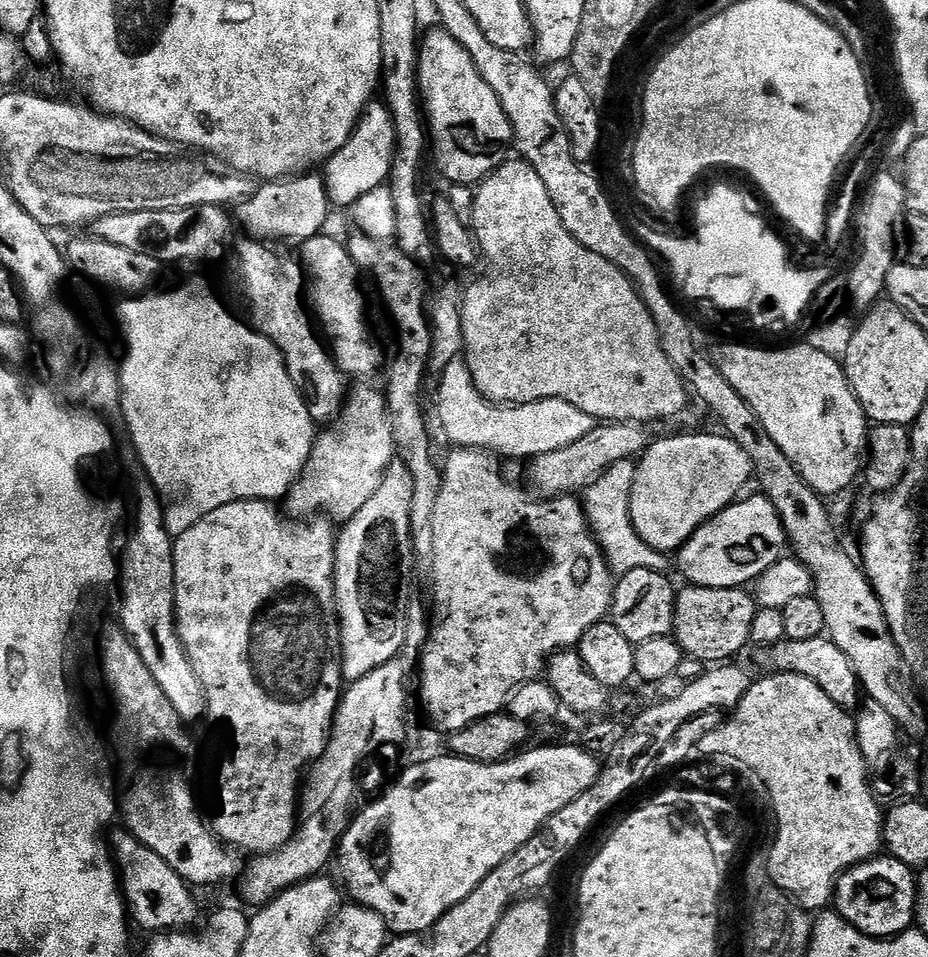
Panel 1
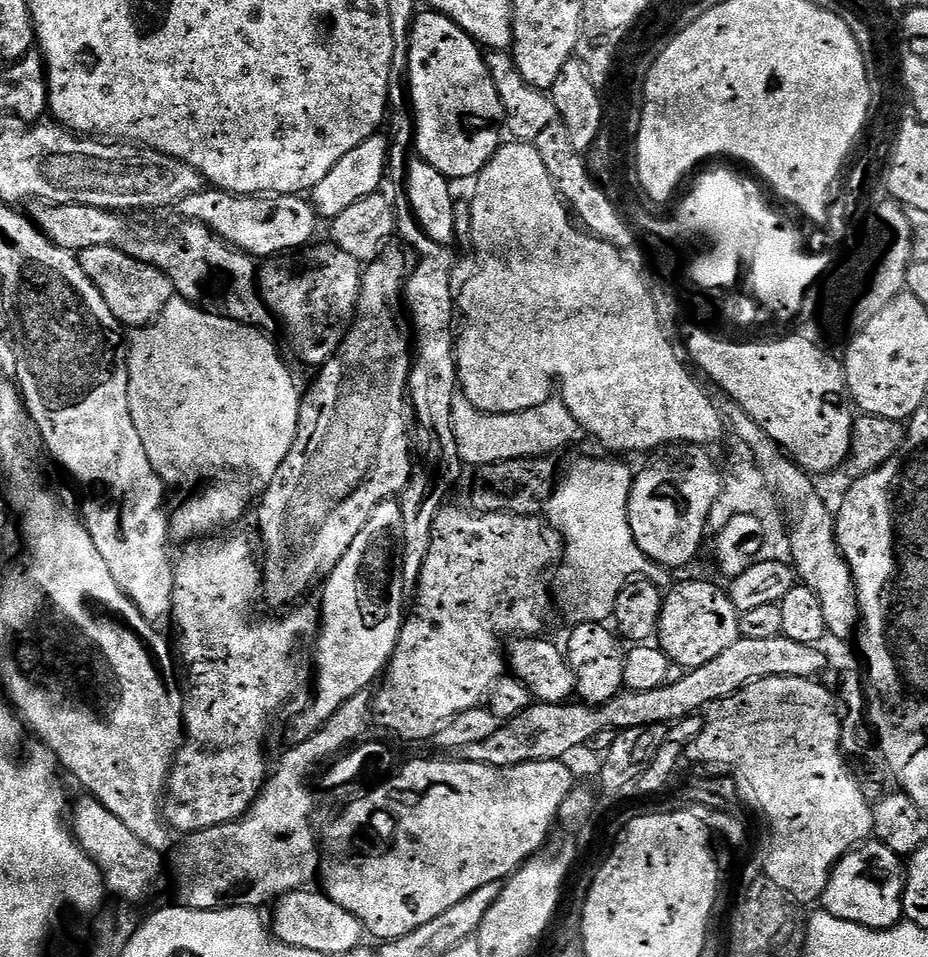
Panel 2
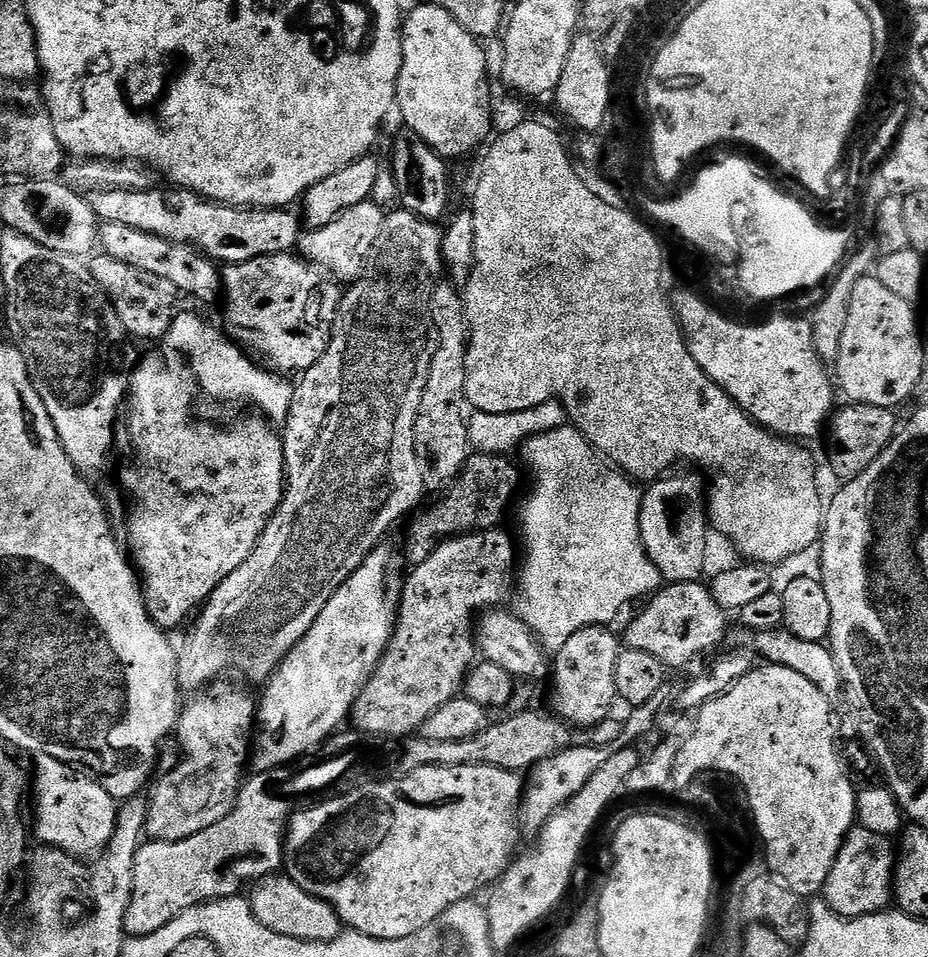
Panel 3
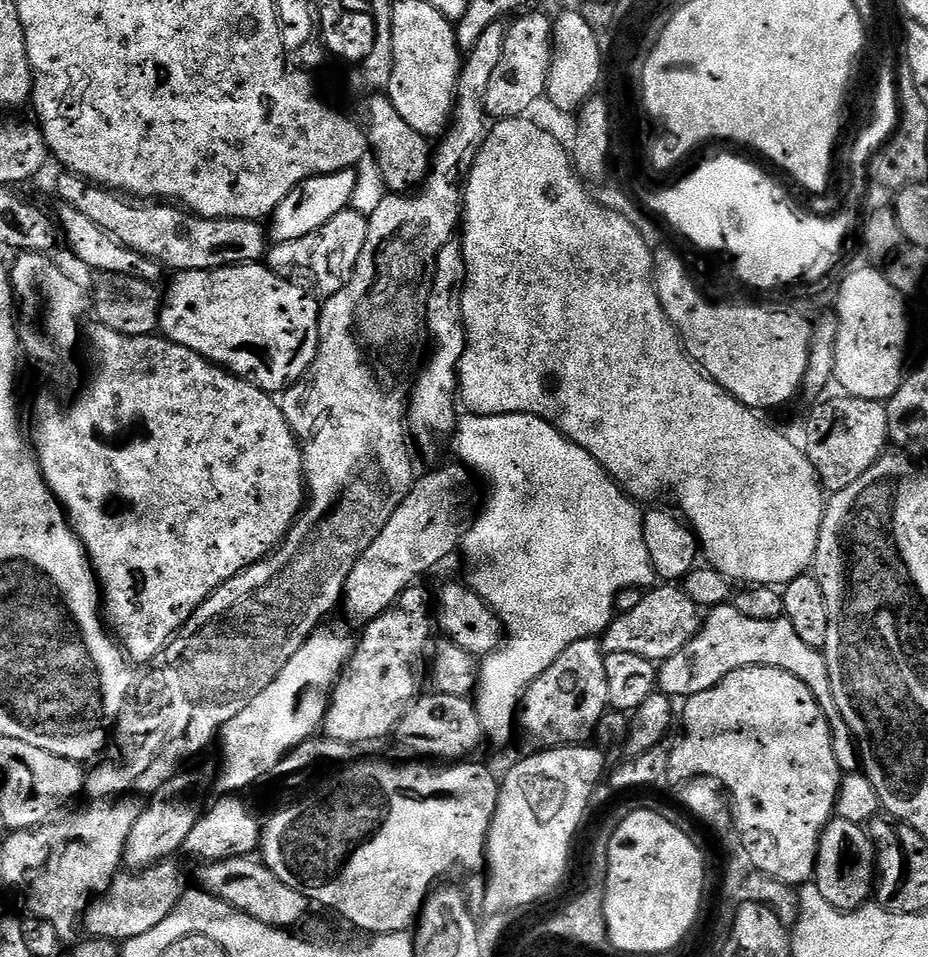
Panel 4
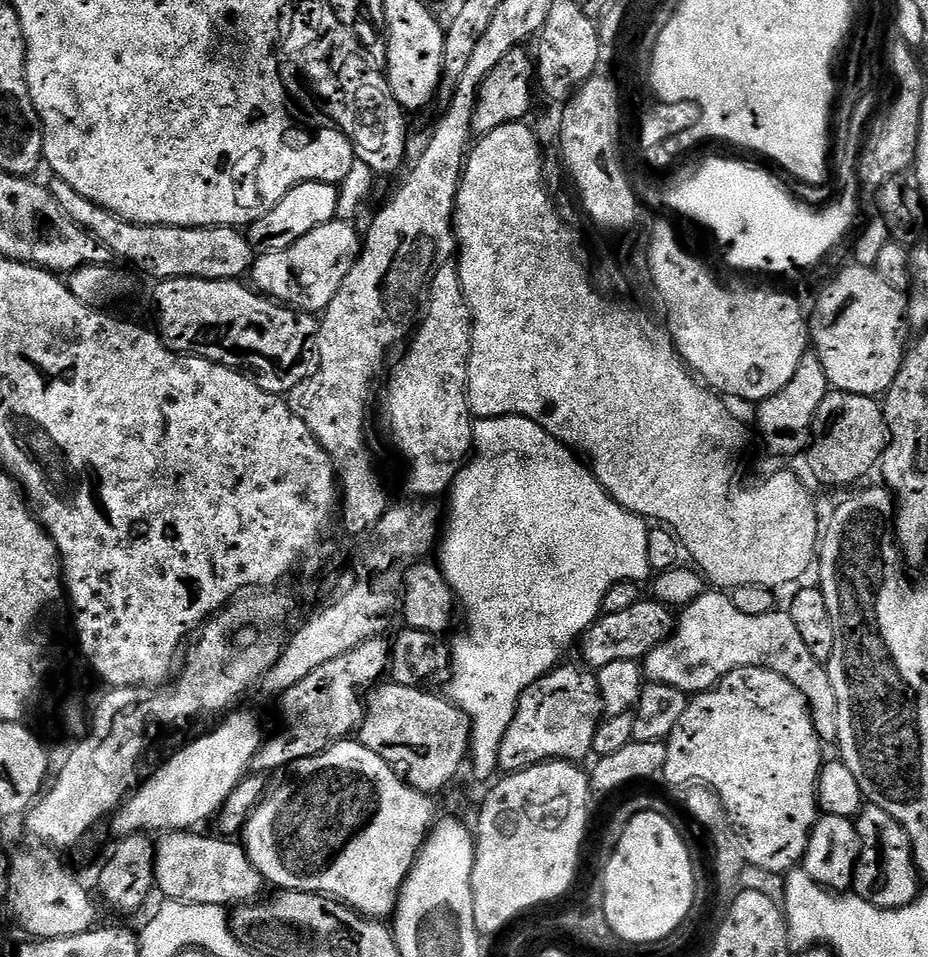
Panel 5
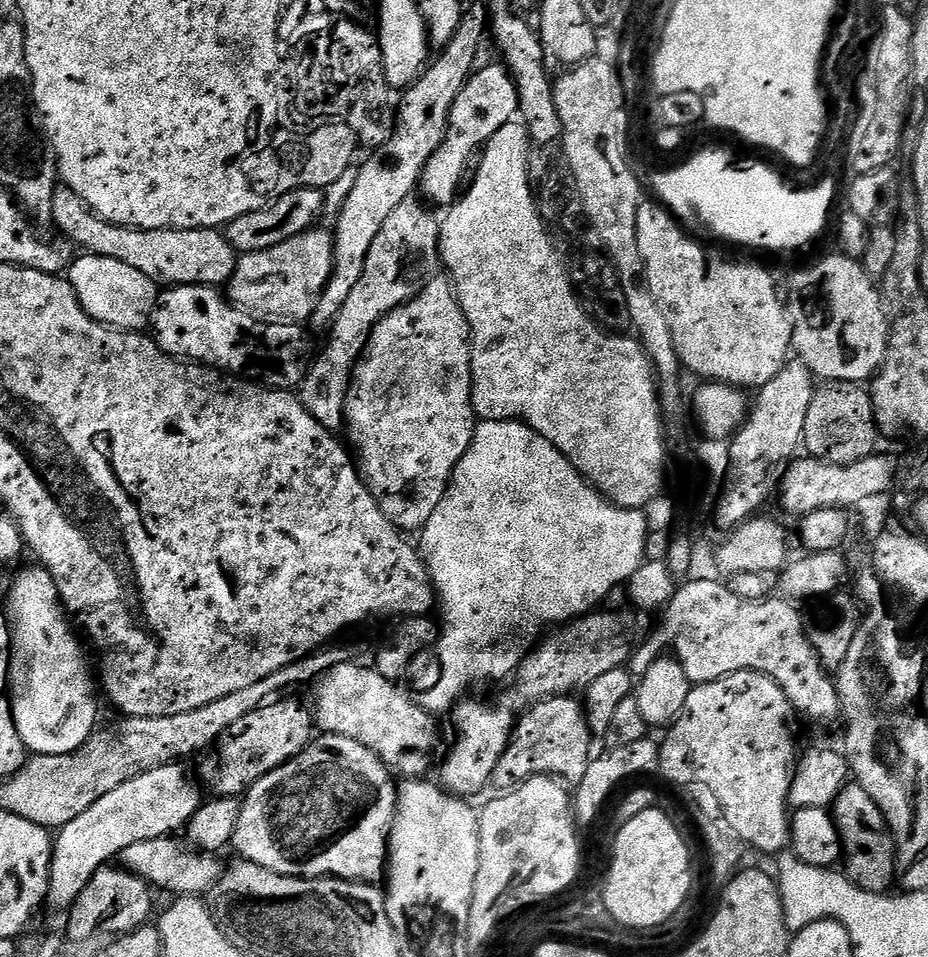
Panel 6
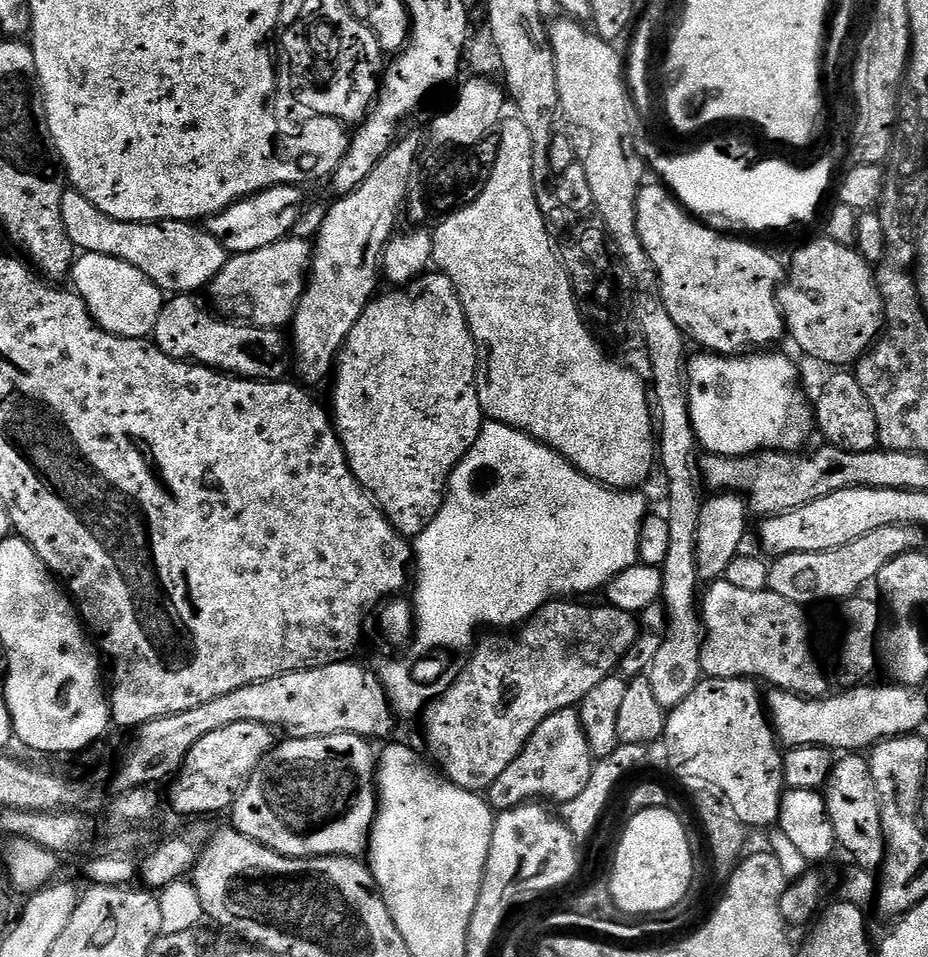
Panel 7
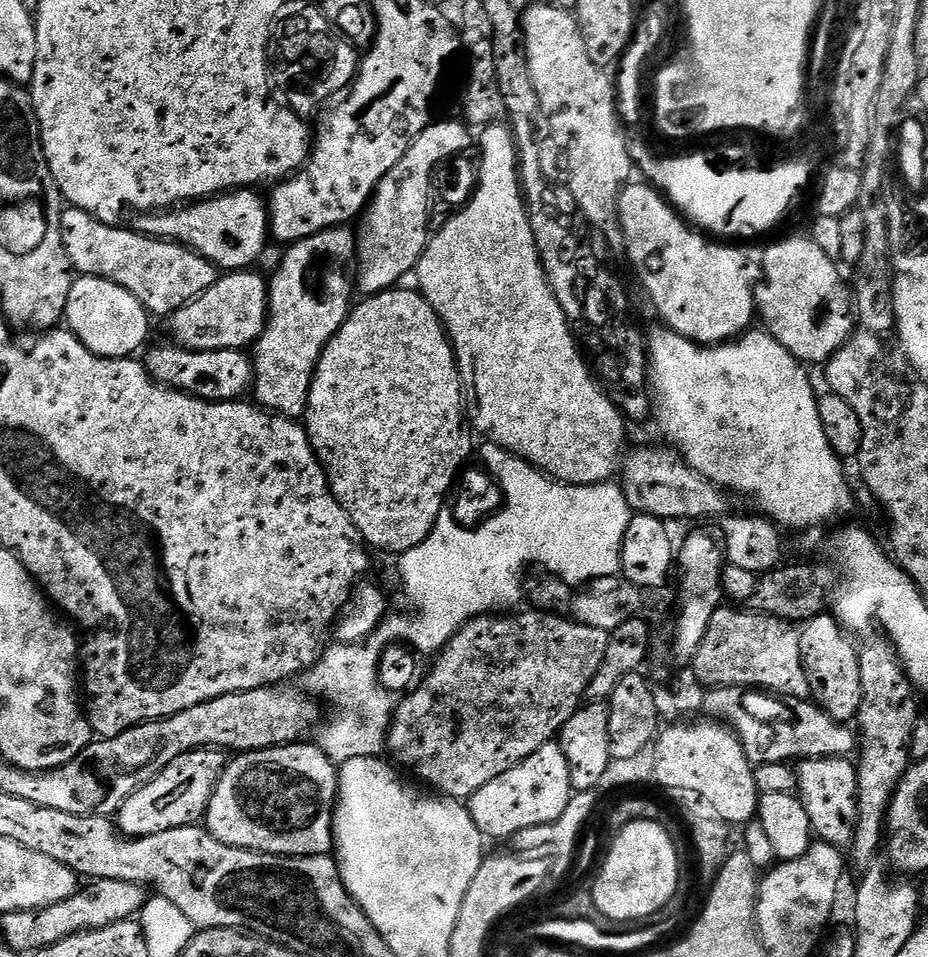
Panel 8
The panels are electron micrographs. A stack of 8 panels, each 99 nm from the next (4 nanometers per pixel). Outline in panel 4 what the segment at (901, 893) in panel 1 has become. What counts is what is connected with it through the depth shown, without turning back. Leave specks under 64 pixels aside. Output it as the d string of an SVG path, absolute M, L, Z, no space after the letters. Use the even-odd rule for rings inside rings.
M834 818L828 823L824 833L820 835L818 842L818 854L816 855L816 875L814 883L816 889L840 912L856 912L865 907L873 899L874 885L877 878L876 871L876 847L868 836L867 827L855 824L850 818Z

